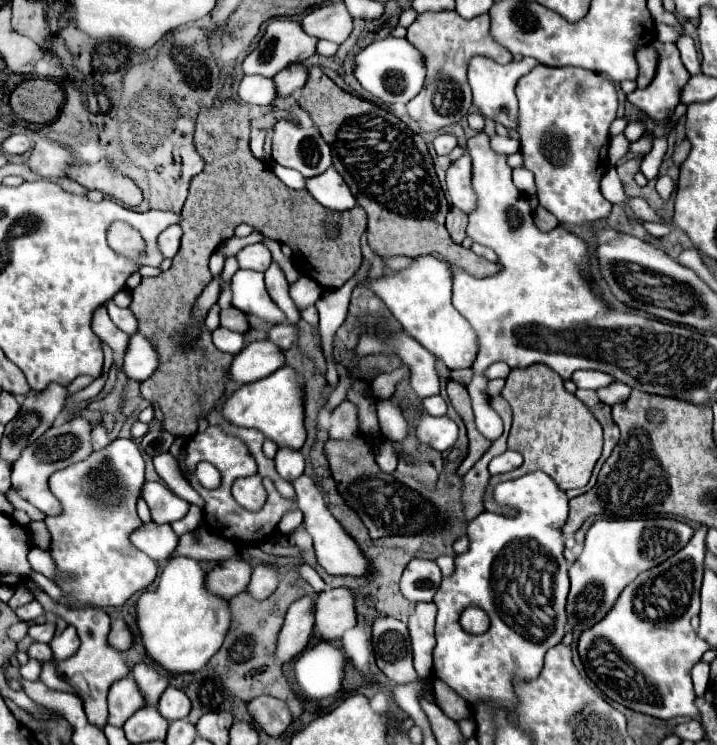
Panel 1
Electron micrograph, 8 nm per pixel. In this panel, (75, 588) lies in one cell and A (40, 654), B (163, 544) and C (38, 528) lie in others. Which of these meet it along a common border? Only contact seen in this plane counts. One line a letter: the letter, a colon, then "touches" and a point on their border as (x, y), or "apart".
A: apart
B: touches (138, 548)
C: touches (49, 533)

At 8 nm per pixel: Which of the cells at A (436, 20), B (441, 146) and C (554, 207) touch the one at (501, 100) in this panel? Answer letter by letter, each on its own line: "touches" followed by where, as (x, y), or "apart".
A: touches (467, 69)
B: apart
C: touches (516, 94)

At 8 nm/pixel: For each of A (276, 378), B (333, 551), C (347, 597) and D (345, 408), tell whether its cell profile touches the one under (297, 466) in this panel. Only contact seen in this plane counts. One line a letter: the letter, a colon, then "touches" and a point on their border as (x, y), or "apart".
A: touches (290, 447)
B: touches (297, 477)
C: apart
D: apart

